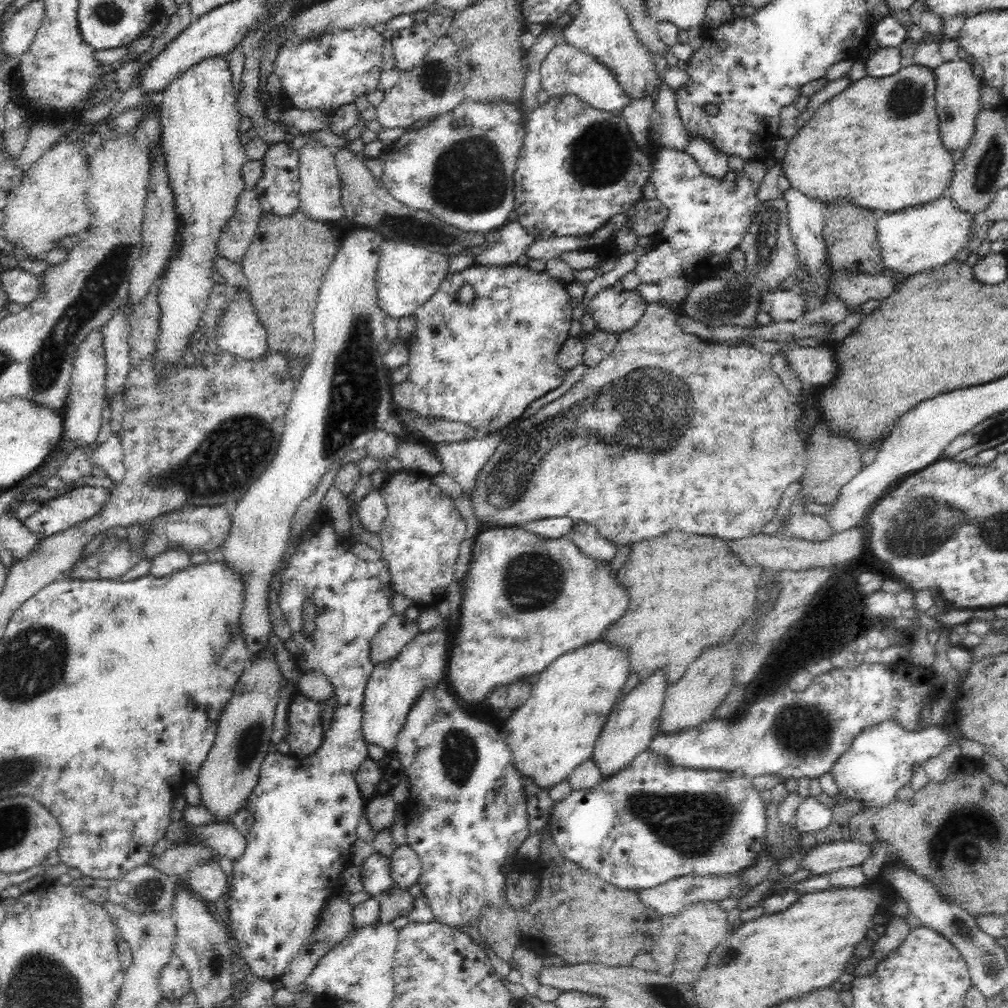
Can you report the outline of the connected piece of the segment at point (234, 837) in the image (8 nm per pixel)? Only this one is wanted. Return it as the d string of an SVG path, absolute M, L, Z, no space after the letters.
M212 823L205 826L187 826L188 834L200 839L199 843L209 846L217 854L234 862L246 850L247 838L232 823Z

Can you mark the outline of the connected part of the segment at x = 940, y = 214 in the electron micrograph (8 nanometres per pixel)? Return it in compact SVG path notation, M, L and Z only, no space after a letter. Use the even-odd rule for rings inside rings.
M948 195L923 205L902 209L898 212L884 213L882 218L876 222L880 257L882 257L882 263L884 263L884 271L886 273L892 271L901 272L907 276L917 277L918 274L924 271L928 272L936 267L944 266L944 264L954 259L962 248L968 247L970 226L972 226L972 220L975 217L979 217L982 220L980 214L960 210L954 205L954 201Z

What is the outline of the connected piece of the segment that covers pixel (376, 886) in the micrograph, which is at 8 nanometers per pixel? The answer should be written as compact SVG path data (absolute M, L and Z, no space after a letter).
M374 850L362 866L361 883L363 890L372 897L378 897L382 892L394 887L390 857Z

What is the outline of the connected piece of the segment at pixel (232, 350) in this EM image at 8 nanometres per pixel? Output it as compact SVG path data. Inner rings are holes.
M232 289L228 293L229 303L225 313L214 330L218 347L222 353L228 353L246 361L258 361L268 355L268 334L262 323L259 322L258 313L249 299L248 289Z

